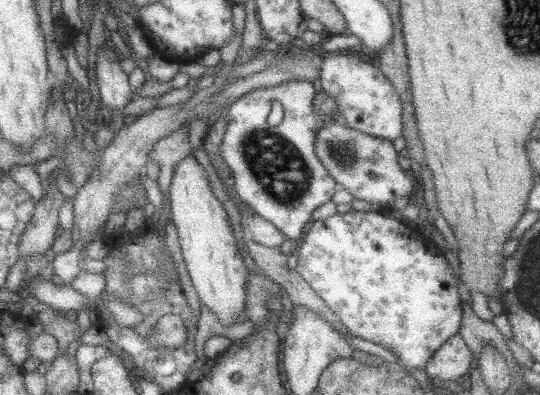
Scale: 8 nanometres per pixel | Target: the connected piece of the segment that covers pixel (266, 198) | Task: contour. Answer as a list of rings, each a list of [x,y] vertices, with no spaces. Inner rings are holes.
[[[291,78],[290,81],[279,82],[266,89],[250,90],[239,96],[227,108],[227,125],[225,125],[223,139],[219,145],[218,154],[232,175],[232,186],[236,197],[253,210],[256,216],[261,216],[271,222],[285,241],[301,239],[302,228],[311,221],[311,214],[317,207],[331,201],[333,194],[339,190],[335,180],[321,165],[315,155],[315,130],[323,126],[323,119],[313,111],[313,86],[311,81],[303,78]],[[273,100],[278,100],[283,108],[281,122],[276,126],[269,126],[267,114]]]

